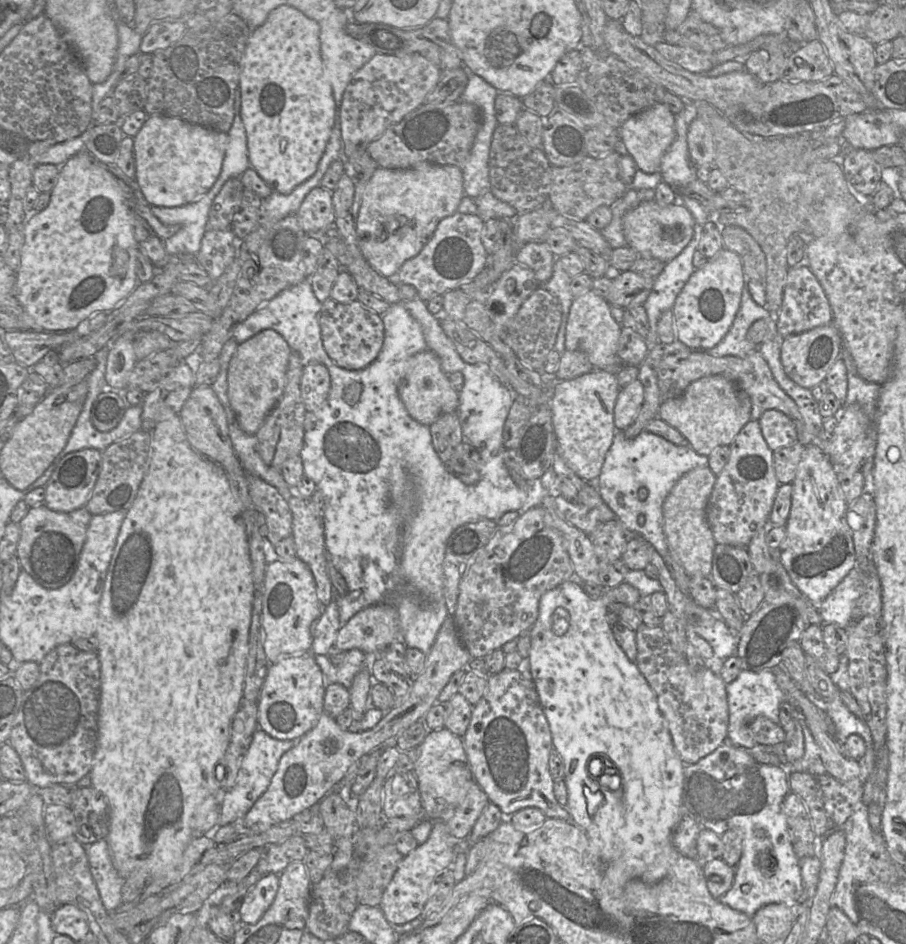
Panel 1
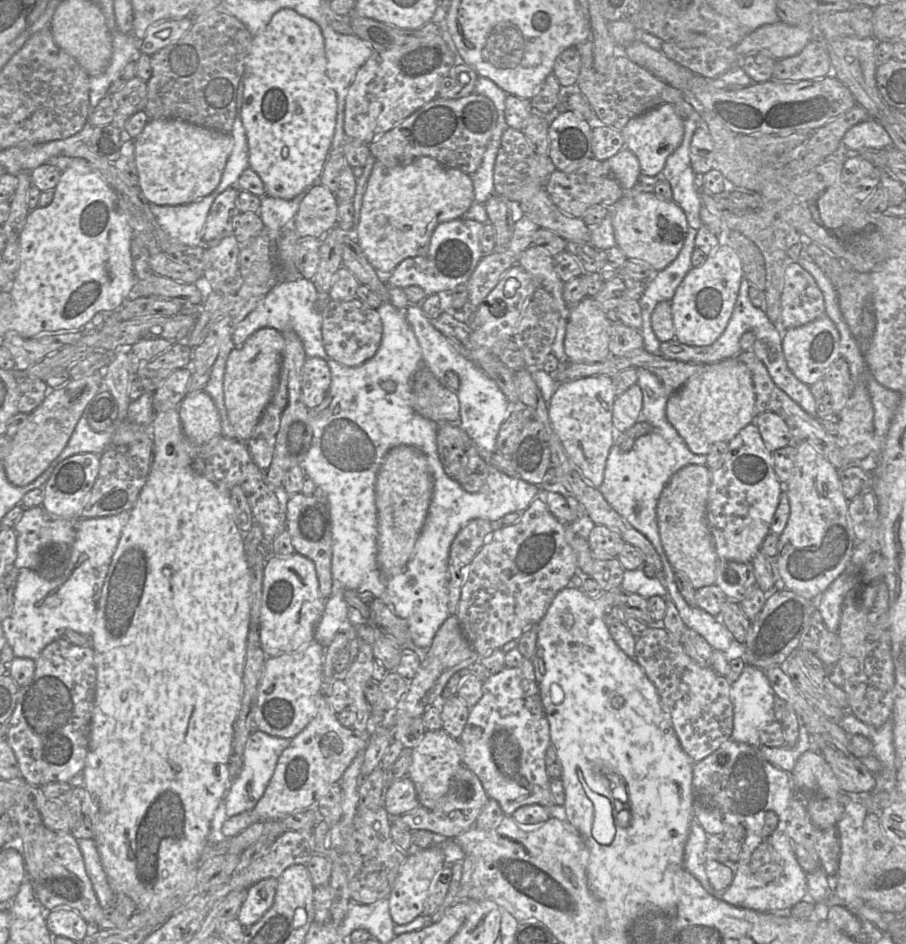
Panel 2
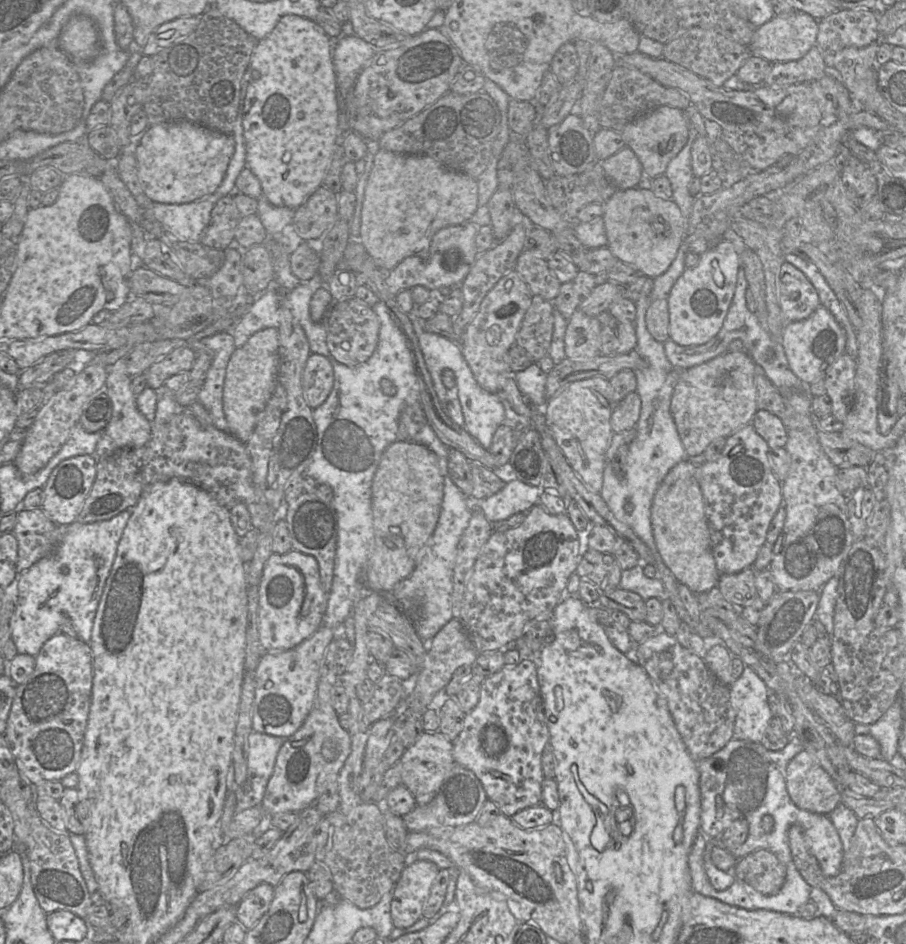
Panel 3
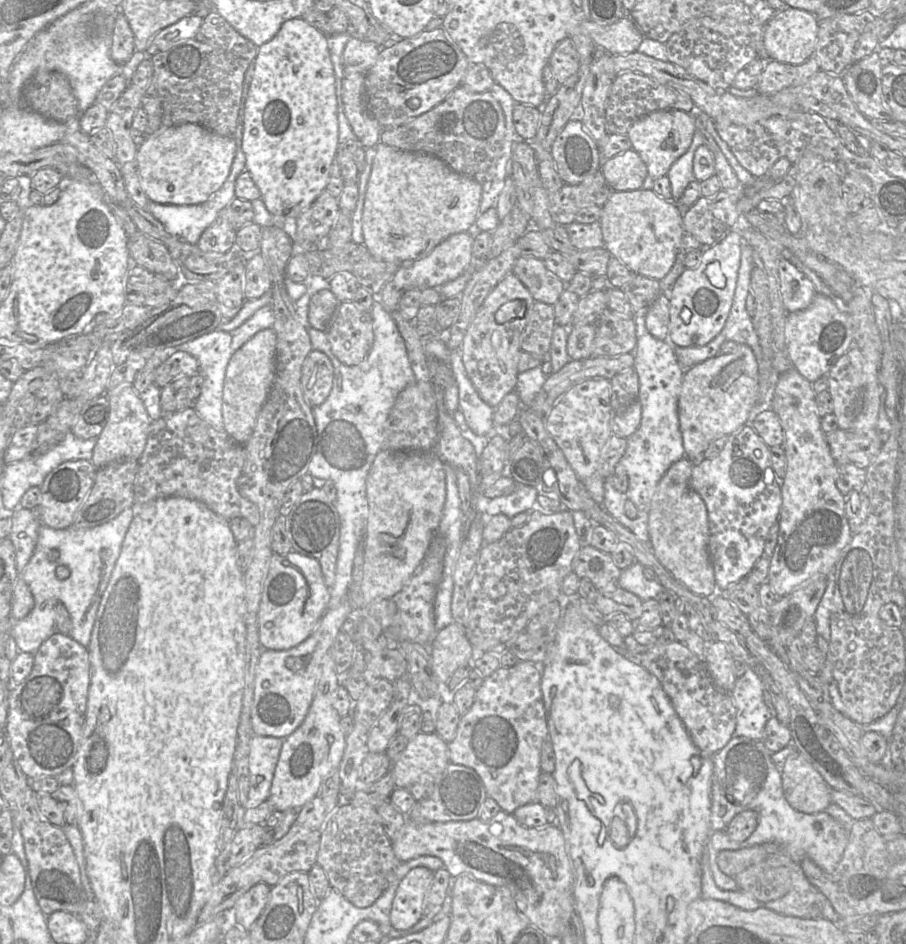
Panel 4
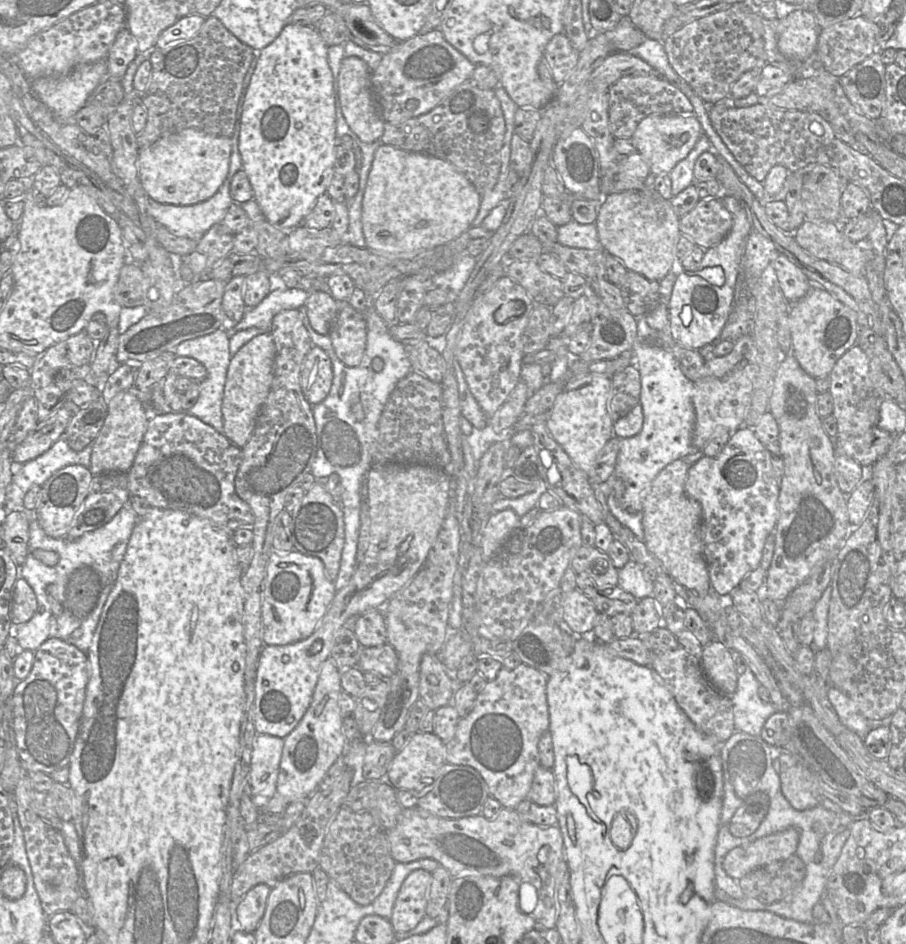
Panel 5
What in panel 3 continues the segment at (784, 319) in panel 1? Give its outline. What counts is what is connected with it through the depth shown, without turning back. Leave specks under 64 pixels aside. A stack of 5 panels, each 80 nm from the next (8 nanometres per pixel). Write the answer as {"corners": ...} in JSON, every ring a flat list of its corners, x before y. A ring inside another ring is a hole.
{"corners":[[786,260,780,270,779,300,786,324,808,318,821,305,811,281]]}

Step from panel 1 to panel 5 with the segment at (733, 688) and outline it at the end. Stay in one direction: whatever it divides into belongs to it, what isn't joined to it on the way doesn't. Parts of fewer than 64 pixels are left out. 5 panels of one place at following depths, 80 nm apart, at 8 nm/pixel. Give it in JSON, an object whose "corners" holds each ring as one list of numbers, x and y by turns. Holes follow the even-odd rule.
{"corners":[[749,667,738,677,737,688,731,695,736,731,742,731,753,736,760,736,767,719,777,712,771,702,764,702,759,697,758,689,760,685]]}

